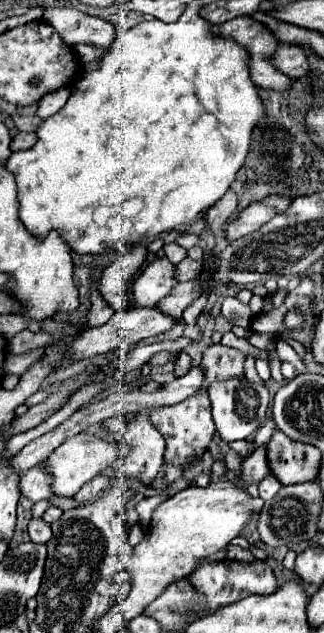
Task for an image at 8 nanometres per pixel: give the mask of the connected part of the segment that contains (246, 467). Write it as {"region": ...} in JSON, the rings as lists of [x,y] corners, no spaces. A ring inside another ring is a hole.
{"region":[[[262,446],[252,456],[244,458],[238,478],[244,482],[244,486],[250,486],[250,484],[258,484],[266,474],[270,474],[270,468],[266,462],[266,450]]]}

